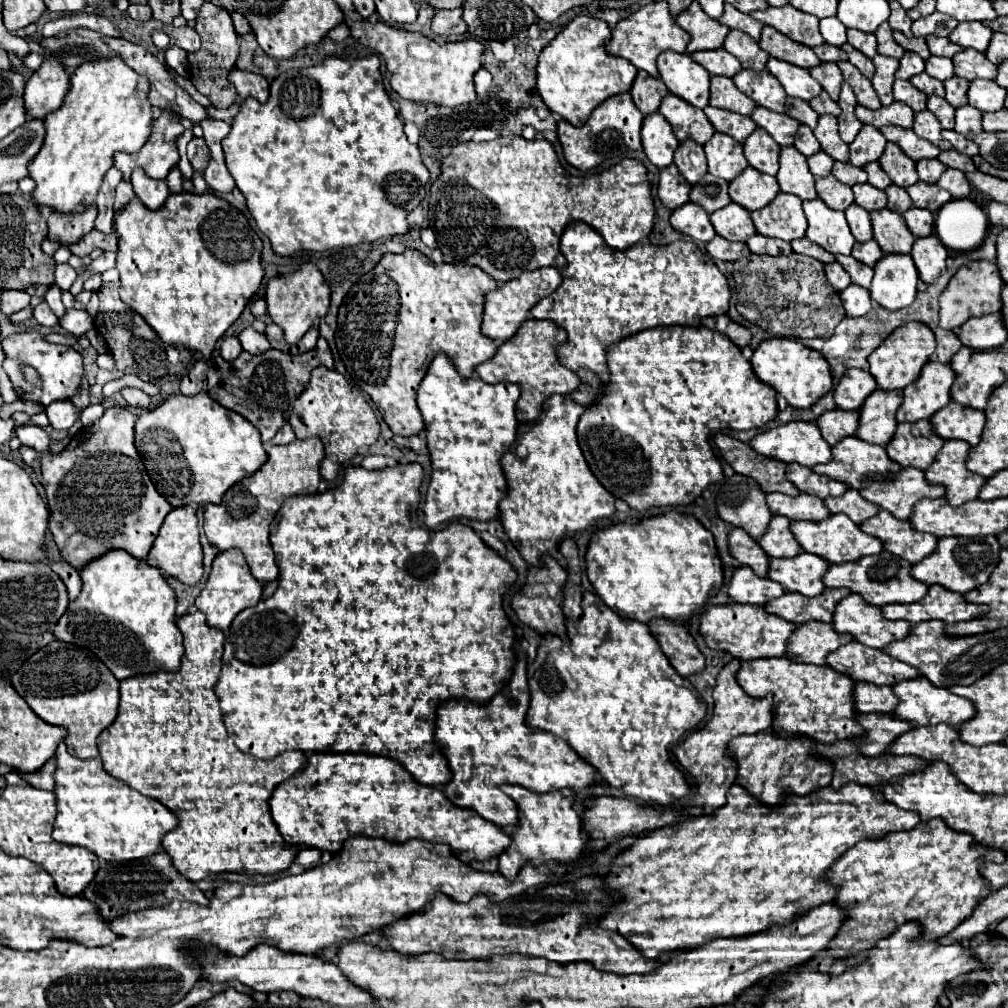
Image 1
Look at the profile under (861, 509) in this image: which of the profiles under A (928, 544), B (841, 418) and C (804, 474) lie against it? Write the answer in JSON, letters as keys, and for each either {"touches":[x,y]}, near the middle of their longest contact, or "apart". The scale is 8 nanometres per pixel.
{"A":{"touches":[870,517]},"B":"apart","C":{"touches":[837,496]}}

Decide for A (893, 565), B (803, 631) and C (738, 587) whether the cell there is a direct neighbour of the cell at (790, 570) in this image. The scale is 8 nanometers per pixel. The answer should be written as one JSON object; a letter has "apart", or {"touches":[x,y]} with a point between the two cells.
{"A":{"touches":[824,576]},"B":"apart","C":{"touches":[778,582]}}

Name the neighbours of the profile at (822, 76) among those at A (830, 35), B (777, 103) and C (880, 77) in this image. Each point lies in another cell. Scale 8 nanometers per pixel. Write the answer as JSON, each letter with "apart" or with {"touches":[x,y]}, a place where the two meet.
{"A":"apart","B":"apart","C":"apart"}

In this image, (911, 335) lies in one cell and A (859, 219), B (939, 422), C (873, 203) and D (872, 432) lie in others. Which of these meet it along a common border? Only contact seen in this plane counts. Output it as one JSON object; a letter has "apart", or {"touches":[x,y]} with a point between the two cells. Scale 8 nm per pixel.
{"A":"apart","B":"apart","C":"apart","D":{"touches":[889,389]}}

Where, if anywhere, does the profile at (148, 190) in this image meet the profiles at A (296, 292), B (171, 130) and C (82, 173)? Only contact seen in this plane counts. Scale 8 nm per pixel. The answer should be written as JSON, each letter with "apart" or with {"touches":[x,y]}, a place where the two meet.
{"A":"apart","B":{"touches":[145,174]},"C":"apart"}

